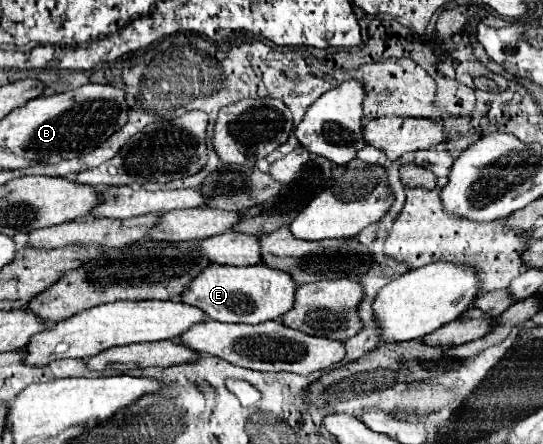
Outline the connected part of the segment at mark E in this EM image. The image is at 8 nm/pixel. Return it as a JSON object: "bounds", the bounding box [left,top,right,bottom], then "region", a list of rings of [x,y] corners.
{"bounds":[181,264,295,324],"region":[[[265,264],[259,266],[209,266],[183,290],[181,302],[201,308],[211,320],[219,322],[243,322],[259,324],[265,320],[277,320],[293,308],[295,282],[289,274],[273,270]]]}

